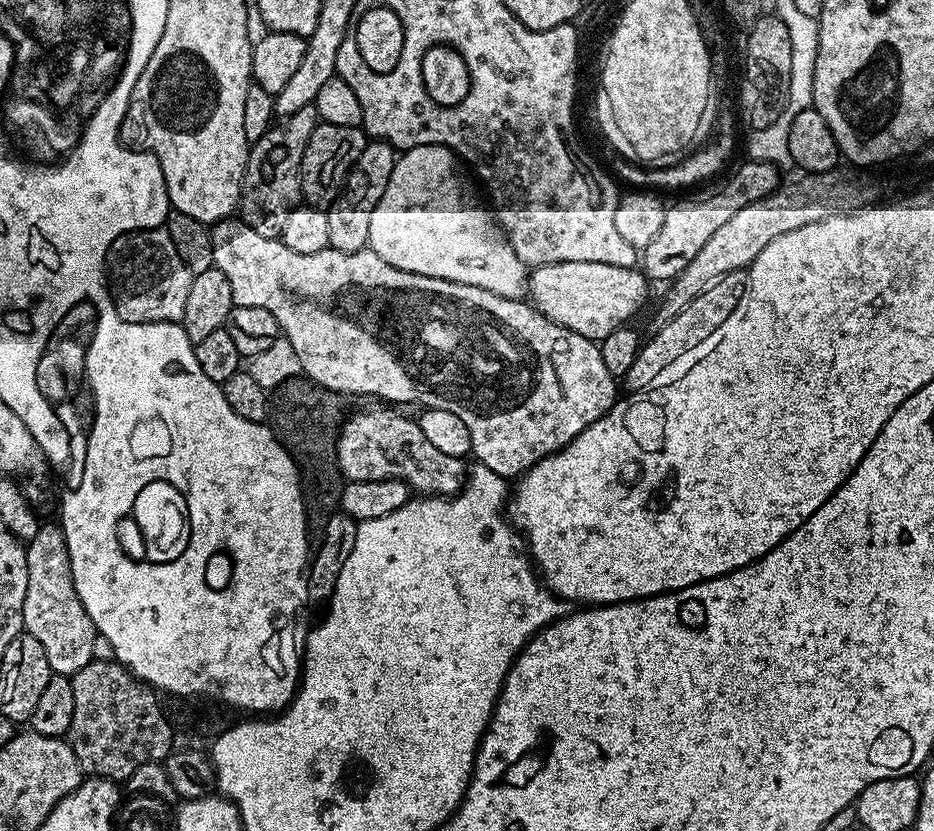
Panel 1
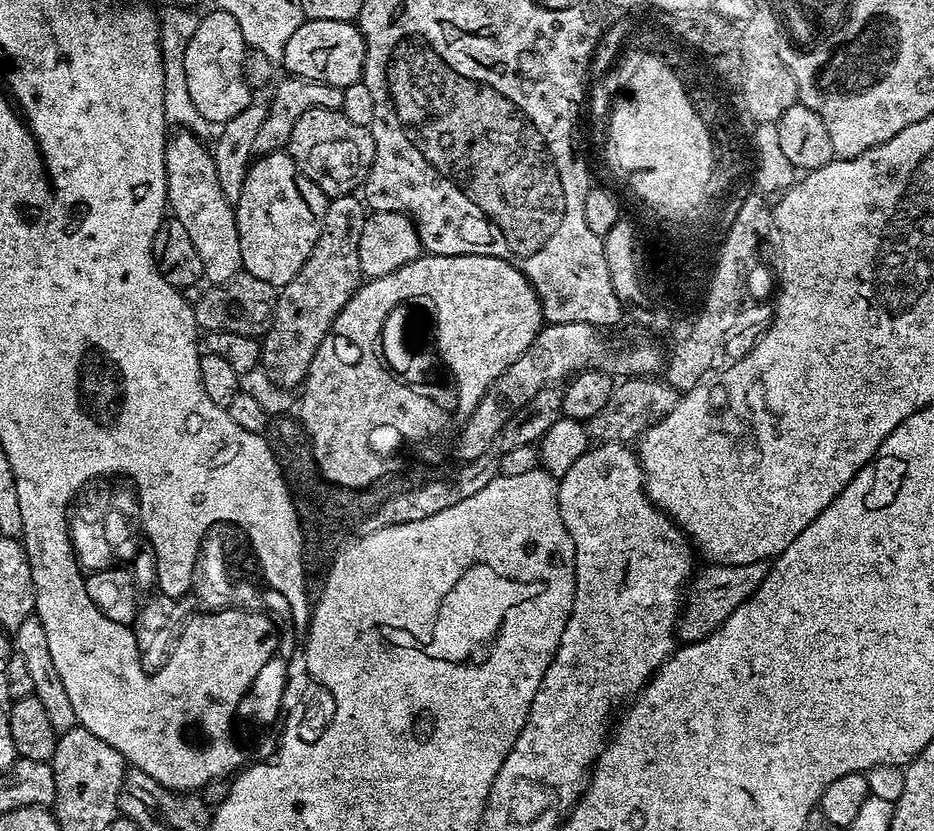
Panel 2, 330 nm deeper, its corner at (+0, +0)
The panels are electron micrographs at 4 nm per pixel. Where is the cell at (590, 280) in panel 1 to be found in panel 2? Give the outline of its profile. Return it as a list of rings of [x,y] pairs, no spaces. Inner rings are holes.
[[[421,254],[409,264],[403,264],[385,276],[371,277],[361,283],[356,293],[346,302],[346,306],[334,318],[322,346],[312,359],[316,368],[336,368],[336,360],[340,356],[353,356],[356,352],[372,352],[372,336],[376,336],[376,328],[380,328],[380,320],[384,320],[384,312],[396,304],[396,300],[404,300],[404,296],[416,296],[416,300],[424,300],[424,296],[436,296],[436,320],[440,320],[440,340],[435,348],[444,348],[444,356],[448,356],[448,364],[456,368],[456,376],[460,376],[460,412],[467,416],[474,410],[488,387],[498,378],[498,374],[520,357],[534,342],[545,323],[544,311],[540,299],[532,283],[524,277],[512,264],[499,260],[496,256],[433,256]]]

